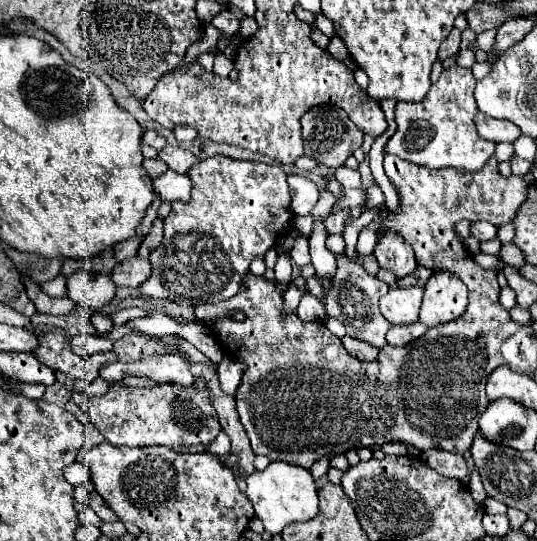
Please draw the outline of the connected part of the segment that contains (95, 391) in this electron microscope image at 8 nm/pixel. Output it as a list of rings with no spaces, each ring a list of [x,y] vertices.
[[[96,377],[86,389],[84,389],[84,393],[88,395],[88,397],[92,397],[92,395],[102,395],[102,393],[106,393],[110,387],[114,387],[116,383],[110,383],[110,381],[106,381],[106,379],[102,379],[102,377]]]

